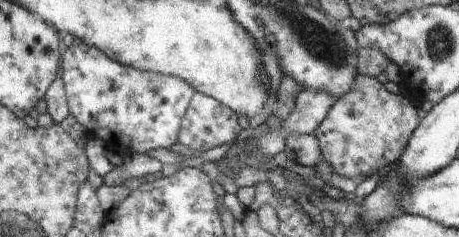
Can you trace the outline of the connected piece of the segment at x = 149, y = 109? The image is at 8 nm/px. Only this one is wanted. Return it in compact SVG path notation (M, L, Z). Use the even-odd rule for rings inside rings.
M85 43L64 48L61 76L66 81L72 115L85 127L89 136L102 139L108 149L113 149L114 145L131 145L133 154L145 154L159 147L169 149L175 145L182 129L181 119L185 119L196 92L183 78L127 67L107 57L103 49Z

